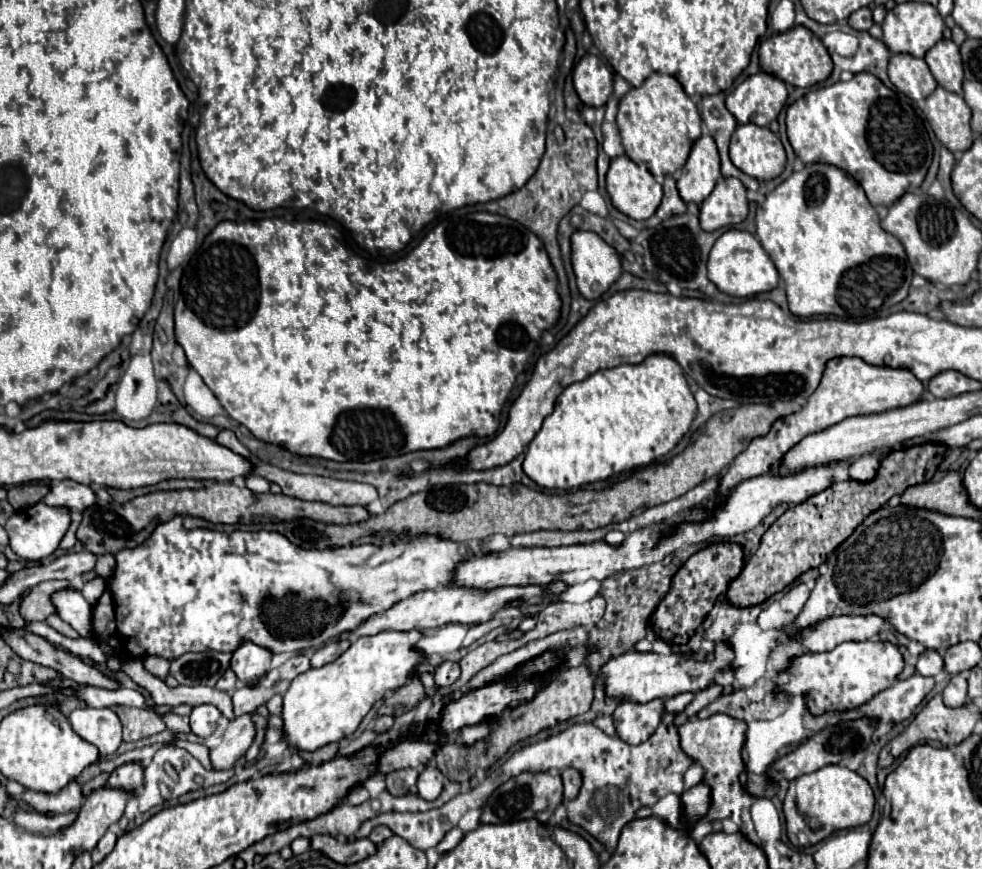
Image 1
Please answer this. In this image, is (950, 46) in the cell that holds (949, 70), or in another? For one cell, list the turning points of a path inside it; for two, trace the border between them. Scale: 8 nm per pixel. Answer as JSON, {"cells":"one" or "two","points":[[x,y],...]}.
{"cells":"one","points":[[942,56]]}

